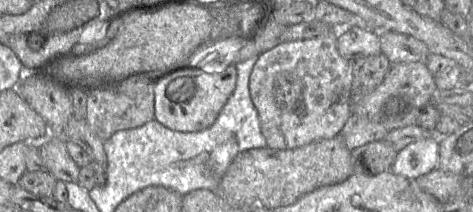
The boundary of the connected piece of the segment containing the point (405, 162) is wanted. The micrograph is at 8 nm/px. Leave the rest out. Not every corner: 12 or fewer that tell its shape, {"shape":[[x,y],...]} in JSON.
{"shape":[[439,138],[411,143],[390,168],[416,179],[438,166]]}

